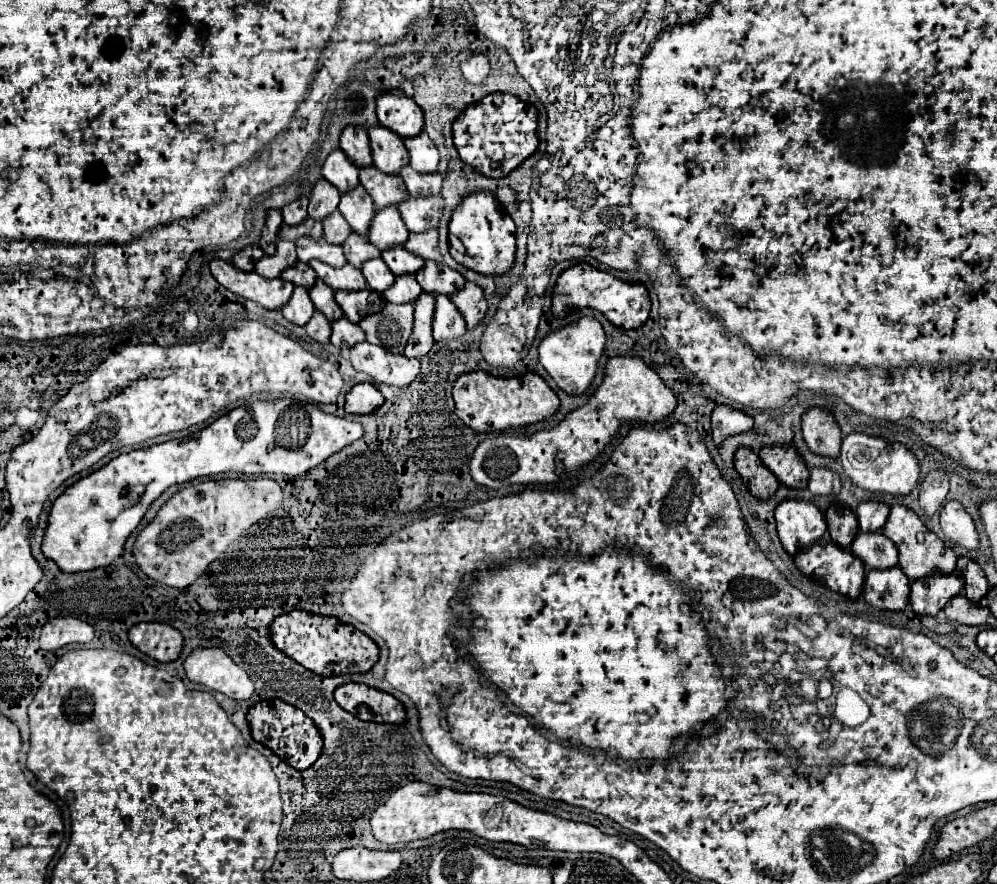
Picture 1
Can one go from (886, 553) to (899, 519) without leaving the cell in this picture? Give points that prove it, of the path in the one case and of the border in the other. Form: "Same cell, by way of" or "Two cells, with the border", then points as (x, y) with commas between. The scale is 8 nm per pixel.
Two cells, with the border (881, 532), (884, 536), (886, 536), (887, 539), (890, 539), (891, 543), (894, 543), (895, 547), (898, 549), (898, 565)

